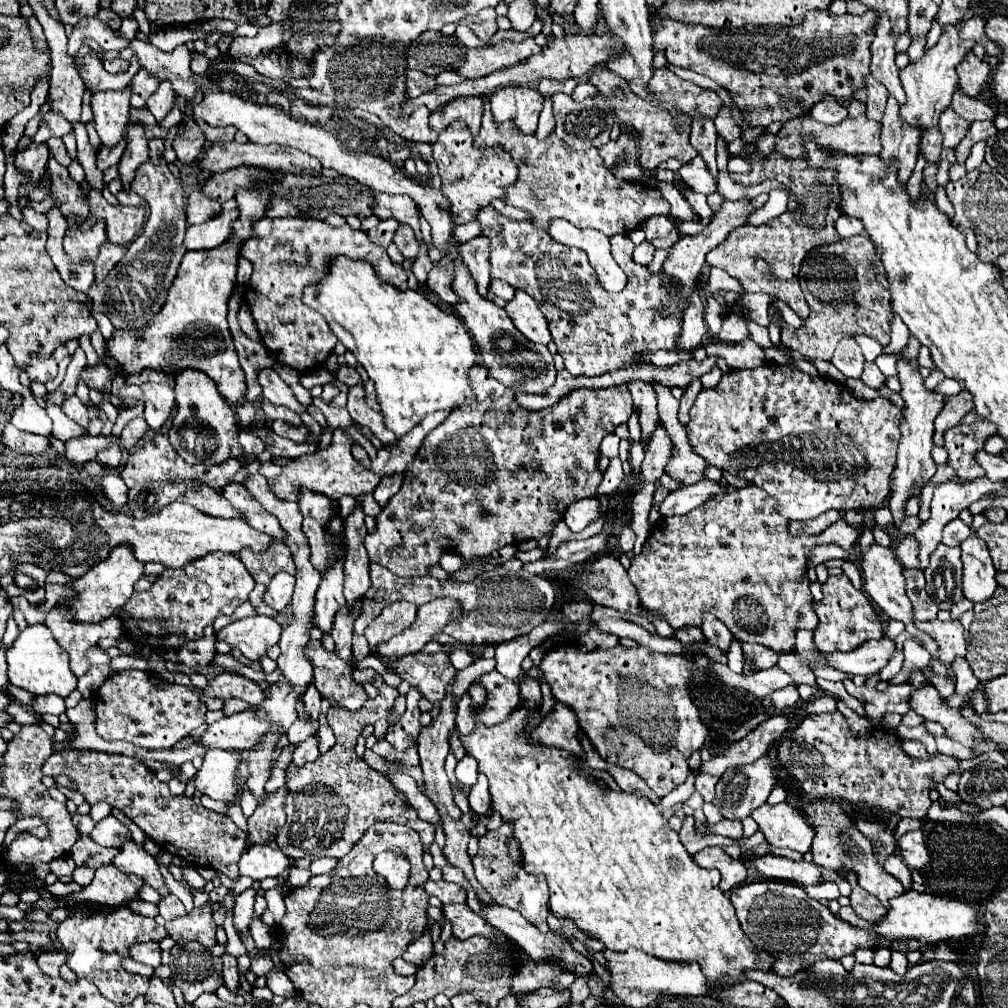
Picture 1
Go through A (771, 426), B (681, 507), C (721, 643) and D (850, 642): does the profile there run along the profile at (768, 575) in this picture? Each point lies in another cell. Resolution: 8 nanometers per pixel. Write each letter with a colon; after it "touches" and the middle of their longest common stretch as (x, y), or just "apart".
A: touches (771, 498)
B: touches (688, 511)
C: touches (720, 620)
D: touches (817, 616)

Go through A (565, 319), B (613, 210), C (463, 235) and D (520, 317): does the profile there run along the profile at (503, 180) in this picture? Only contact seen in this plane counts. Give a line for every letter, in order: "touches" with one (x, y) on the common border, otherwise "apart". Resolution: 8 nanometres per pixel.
A: touches (480, 209)
B: touches (506, 154)
C: touches (464, 223)
D: apart

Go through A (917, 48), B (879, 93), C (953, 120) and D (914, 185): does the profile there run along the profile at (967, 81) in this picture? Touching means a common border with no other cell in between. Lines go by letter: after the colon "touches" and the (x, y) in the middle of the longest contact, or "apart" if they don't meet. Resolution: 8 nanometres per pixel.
A: apart
B: apart
C: apart
D: apart

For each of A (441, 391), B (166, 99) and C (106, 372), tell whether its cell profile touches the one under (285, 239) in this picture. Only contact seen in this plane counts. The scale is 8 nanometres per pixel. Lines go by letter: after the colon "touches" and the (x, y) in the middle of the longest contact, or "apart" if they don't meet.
A: touches (325, 278)
B: apart
C: touches (248, 236)

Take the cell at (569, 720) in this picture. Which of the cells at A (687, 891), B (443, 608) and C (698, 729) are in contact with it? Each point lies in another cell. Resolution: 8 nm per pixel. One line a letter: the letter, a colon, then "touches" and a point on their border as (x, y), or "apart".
A: touches (554, 746)
B: apart
C: touches (573, 711)

